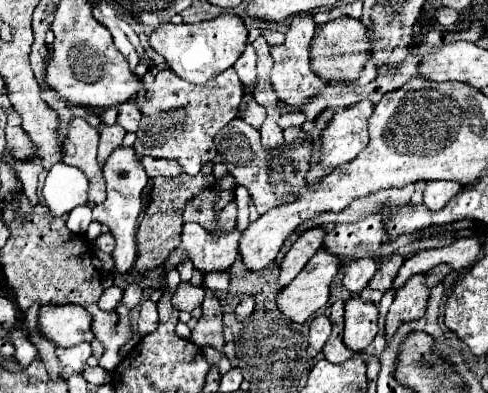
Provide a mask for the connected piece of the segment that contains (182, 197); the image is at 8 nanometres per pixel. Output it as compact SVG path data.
M183 172L173 178L163 176L163 178L153 180L151 202L149 202L149 208L145 210L145 218L137 230L137 260L135 260L135 268L131 270L133 276L141 276L147 270L153 270L161 262L165 262L171 248L175 248L179 244L179 236L181 236L181 228L183 228L181 212L185 208L185 202L191 200L191 196L199 194L207 184L211 184L211 180L215 180L215 176L213 174L205 176L203 172L199 172L197 176L189 176Z

